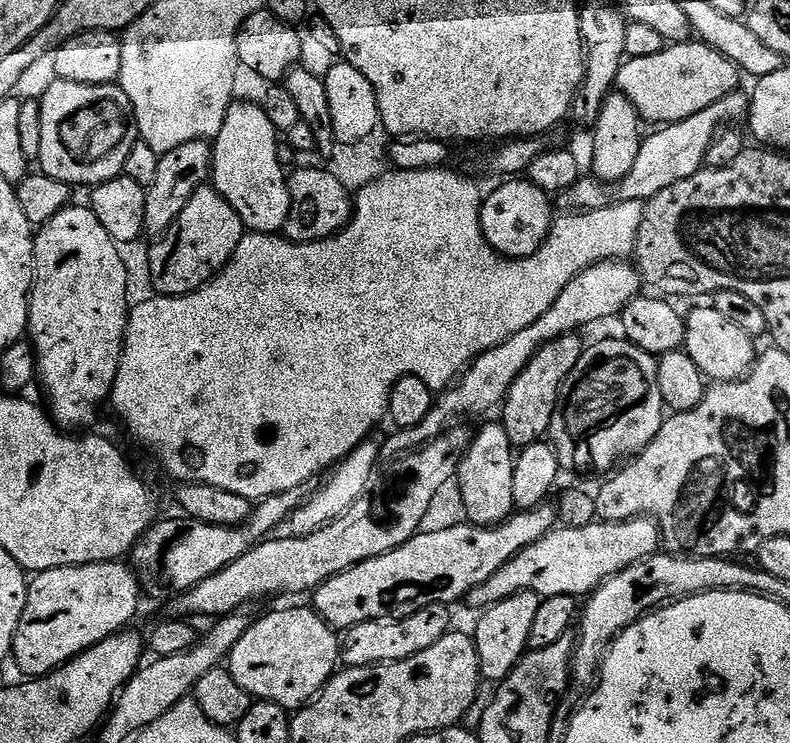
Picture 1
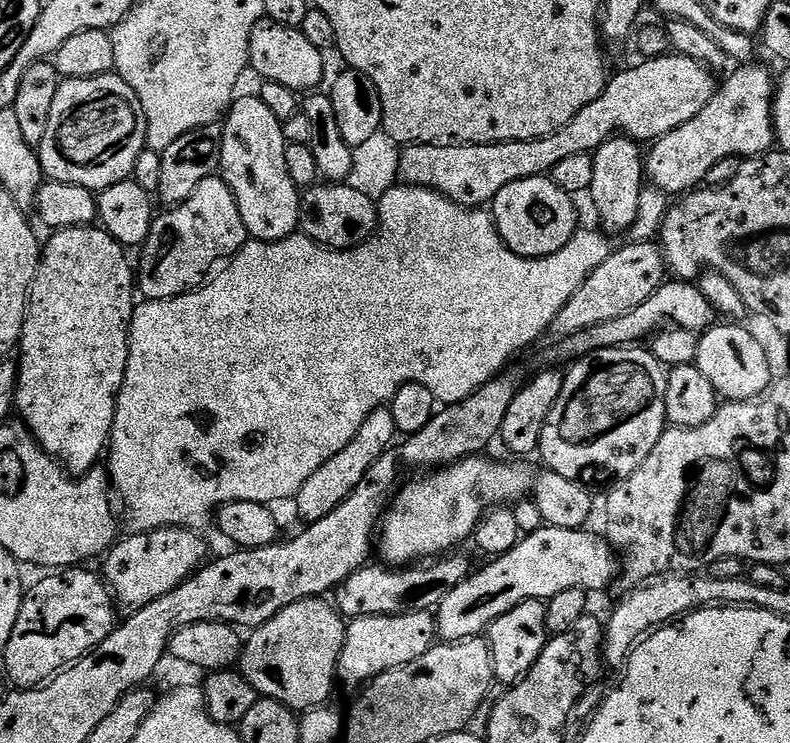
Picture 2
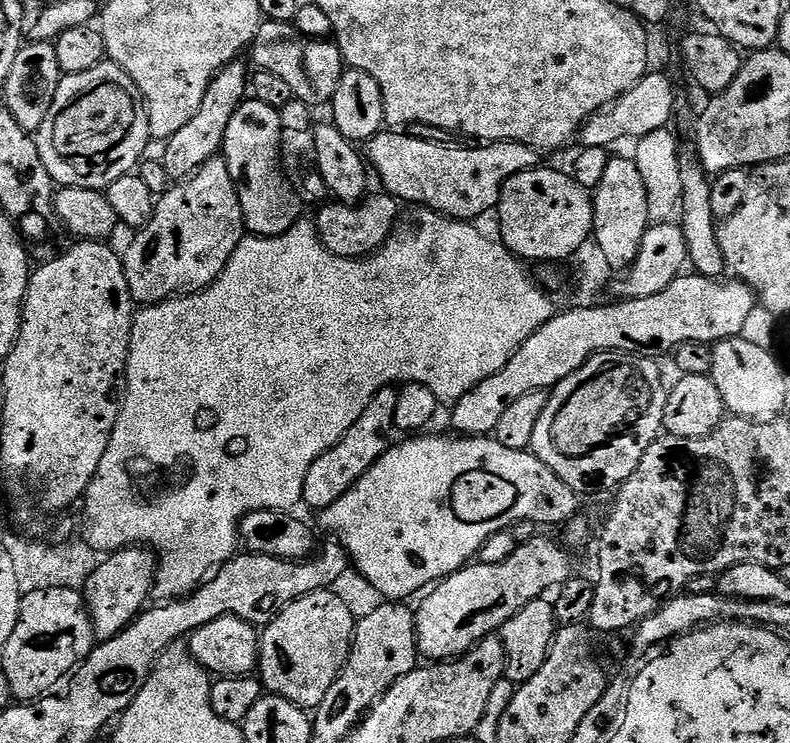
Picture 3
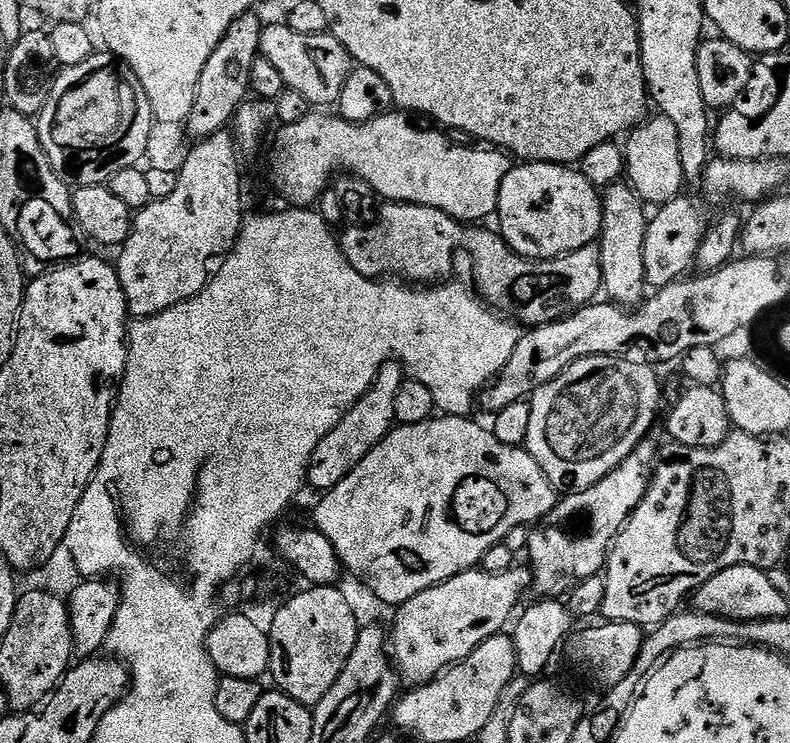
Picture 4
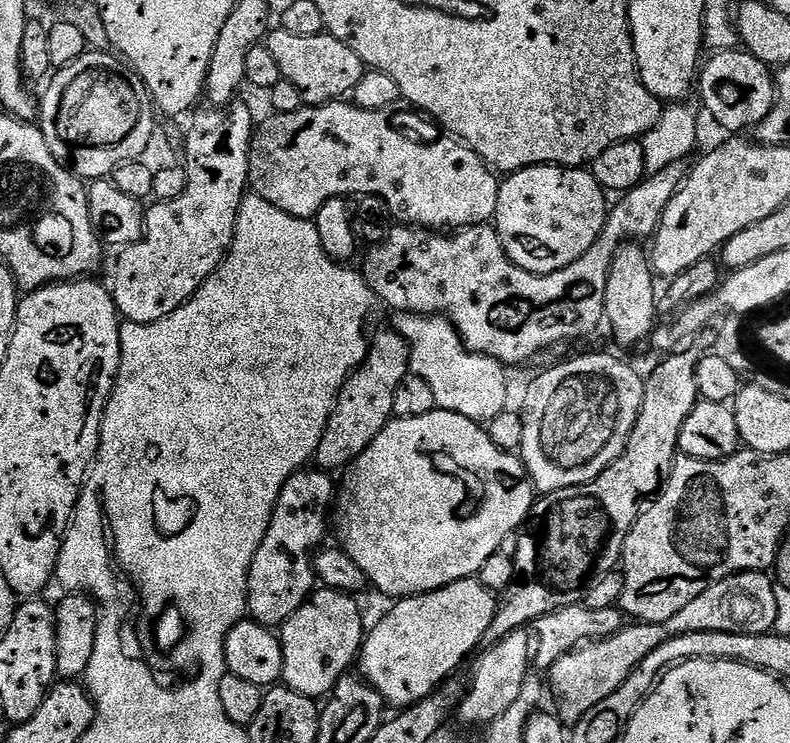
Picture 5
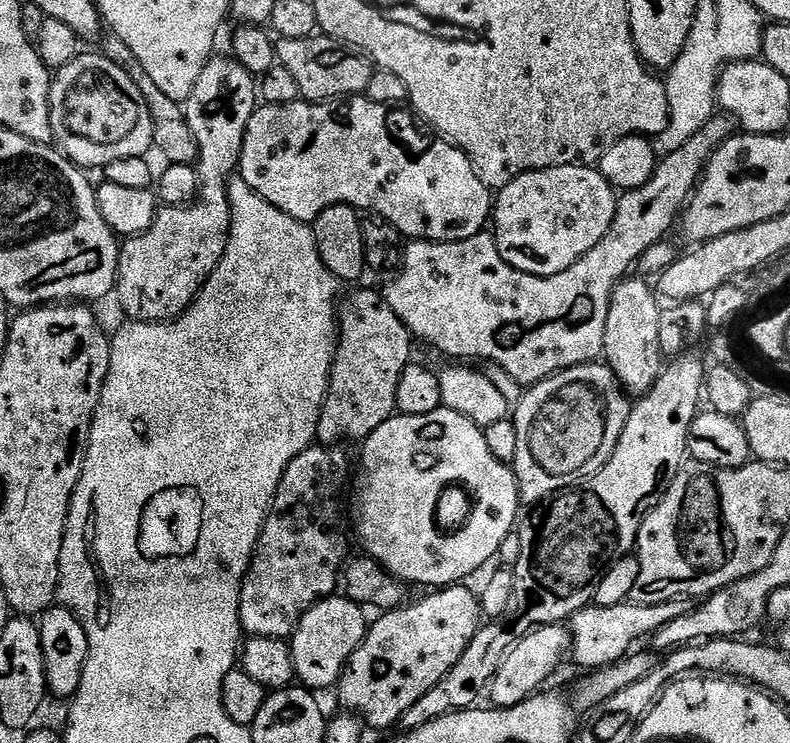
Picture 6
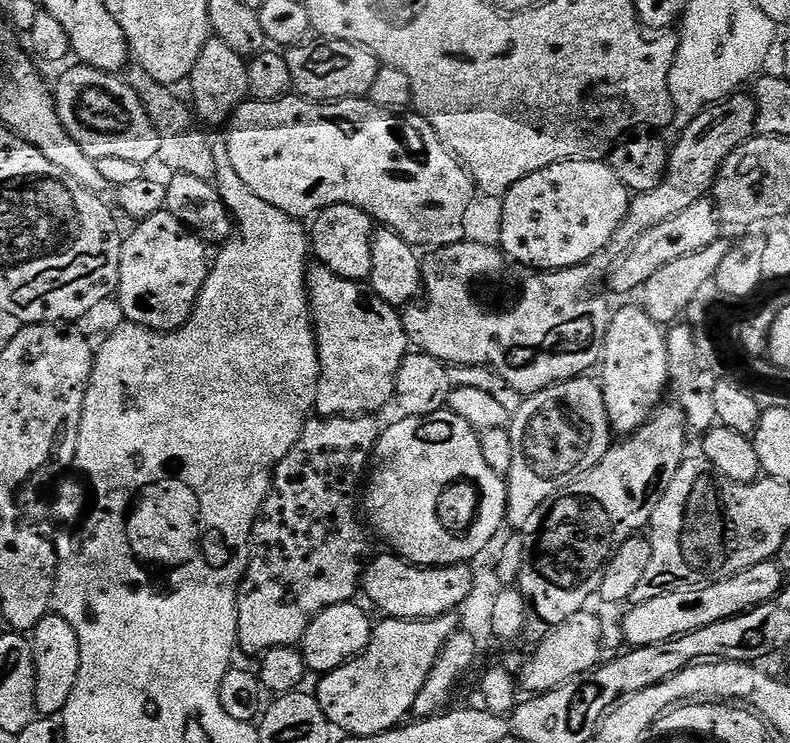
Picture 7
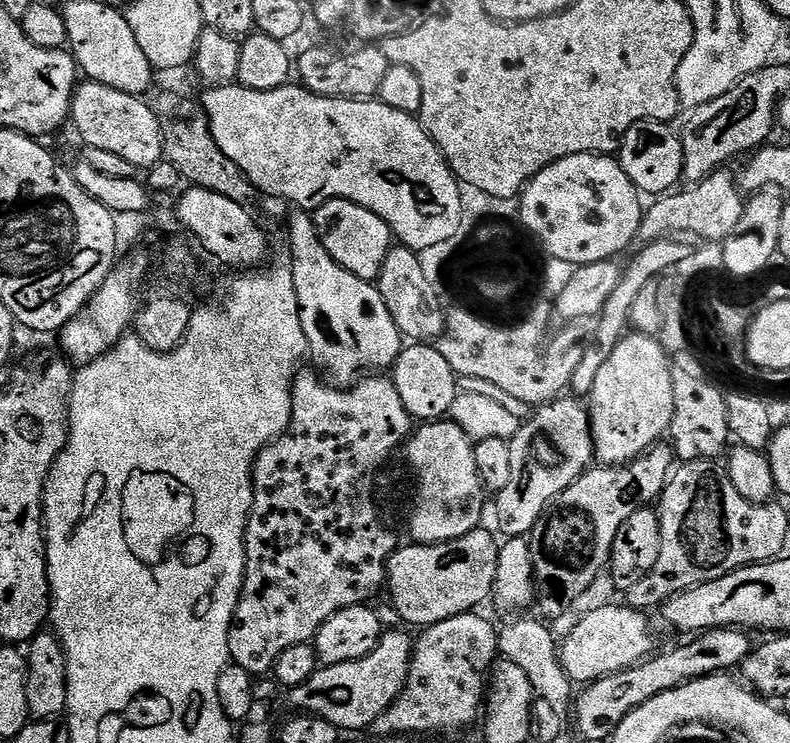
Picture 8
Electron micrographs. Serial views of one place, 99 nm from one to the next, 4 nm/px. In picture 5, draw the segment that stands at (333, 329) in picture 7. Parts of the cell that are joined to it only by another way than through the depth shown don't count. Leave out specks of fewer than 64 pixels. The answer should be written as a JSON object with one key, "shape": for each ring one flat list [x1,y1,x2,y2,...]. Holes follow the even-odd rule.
{"shape":[[380,332,371,337,364,363,352,373,339,389,332,405,332,415,316,447,314,460,321,469,333,470,351,465,372,444,372,439,393,419,394,390,410,372,410,344,396,332]]}

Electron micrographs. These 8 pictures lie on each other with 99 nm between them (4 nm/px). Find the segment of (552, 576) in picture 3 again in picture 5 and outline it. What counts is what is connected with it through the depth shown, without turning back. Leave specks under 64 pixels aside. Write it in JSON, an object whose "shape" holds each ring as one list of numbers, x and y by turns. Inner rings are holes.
{"shape":[[476,578,455,580,434,592,397,599,393,603,396,605,373,628,371,625,365,635,358,657,359,675,376,689,385,705,393,704,393,709,403,710,420,700,429,699,455,673,452,671,468,654,477,651,476,643,479,645,483,641,484,632,496,616,497,603,497,597]]}

